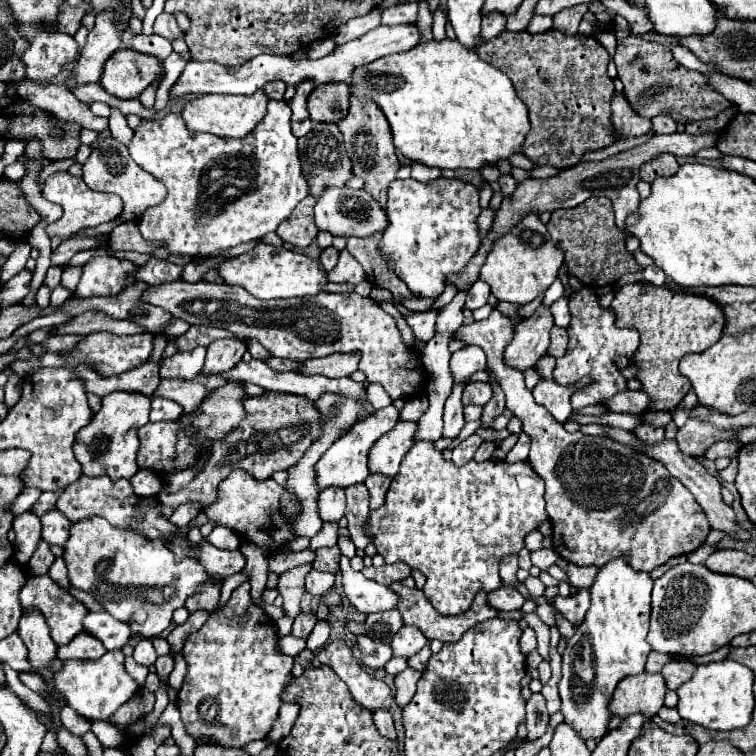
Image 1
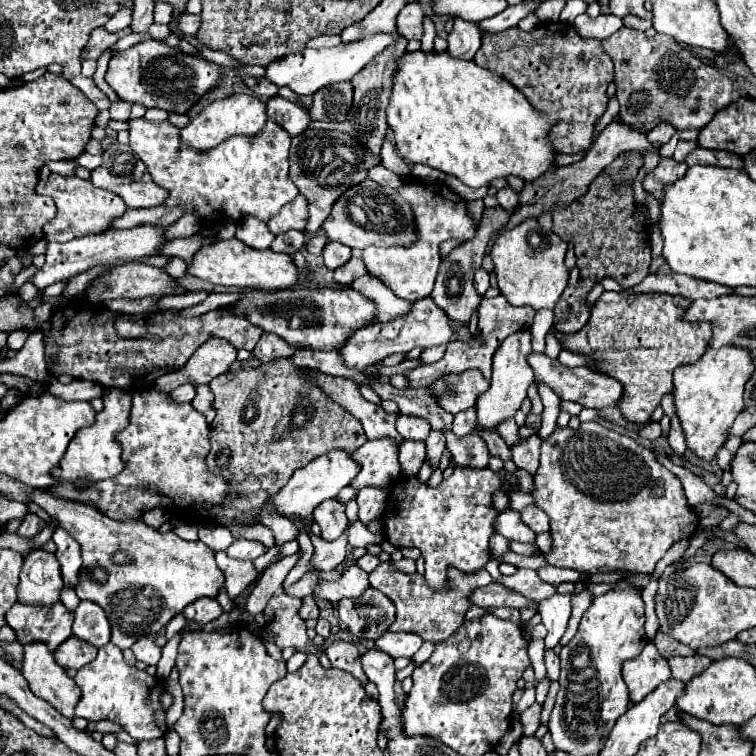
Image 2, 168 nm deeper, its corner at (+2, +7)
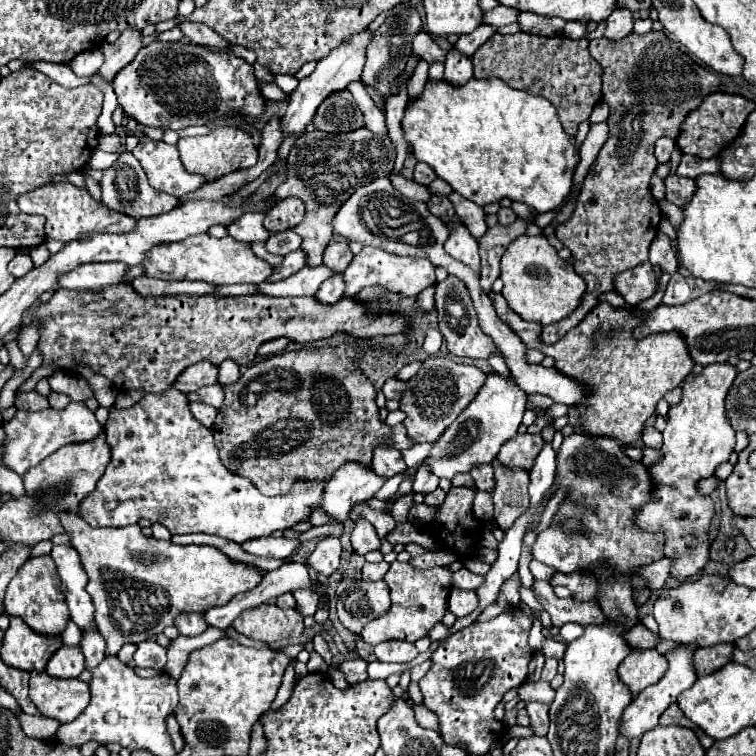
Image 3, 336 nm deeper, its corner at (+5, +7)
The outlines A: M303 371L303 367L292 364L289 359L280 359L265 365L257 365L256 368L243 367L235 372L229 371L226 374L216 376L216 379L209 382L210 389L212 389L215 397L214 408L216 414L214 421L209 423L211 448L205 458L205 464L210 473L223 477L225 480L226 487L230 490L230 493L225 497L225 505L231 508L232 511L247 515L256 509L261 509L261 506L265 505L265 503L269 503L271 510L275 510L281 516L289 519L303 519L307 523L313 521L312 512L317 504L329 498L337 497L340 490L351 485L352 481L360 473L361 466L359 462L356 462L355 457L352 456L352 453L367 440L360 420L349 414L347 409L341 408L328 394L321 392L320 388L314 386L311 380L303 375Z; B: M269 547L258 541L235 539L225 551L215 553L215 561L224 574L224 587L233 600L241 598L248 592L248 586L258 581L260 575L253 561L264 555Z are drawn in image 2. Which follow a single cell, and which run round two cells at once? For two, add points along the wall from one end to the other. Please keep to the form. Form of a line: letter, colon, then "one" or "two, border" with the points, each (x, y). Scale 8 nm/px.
A: two, border (351, 453), (345, 448), (335, 447), (315, 456), (301, 468), (298, 468), (269, 502)
B: two, border (225, 550), (229, 557), (252, 561)

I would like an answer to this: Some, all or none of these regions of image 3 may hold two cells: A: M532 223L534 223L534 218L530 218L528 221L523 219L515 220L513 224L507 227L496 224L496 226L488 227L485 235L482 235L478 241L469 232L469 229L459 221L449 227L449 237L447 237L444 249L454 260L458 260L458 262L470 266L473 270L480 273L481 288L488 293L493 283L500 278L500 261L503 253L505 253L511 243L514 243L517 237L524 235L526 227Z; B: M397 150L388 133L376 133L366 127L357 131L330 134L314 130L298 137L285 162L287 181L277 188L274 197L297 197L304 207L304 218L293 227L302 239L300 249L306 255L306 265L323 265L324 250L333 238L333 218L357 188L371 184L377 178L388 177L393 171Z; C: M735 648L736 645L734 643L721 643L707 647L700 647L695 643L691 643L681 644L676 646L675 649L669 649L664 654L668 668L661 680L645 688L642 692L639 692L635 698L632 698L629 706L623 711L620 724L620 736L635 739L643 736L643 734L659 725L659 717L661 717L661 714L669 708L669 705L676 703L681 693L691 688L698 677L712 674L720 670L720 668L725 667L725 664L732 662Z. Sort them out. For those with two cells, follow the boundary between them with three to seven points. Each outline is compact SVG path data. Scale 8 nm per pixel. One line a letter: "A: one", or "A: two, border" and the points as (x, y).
A: two, border (478, 241), (477, 250), (480, 272)
B: one
C: two, border (700, 647), (693, 655), (693, 662), (698, 676)

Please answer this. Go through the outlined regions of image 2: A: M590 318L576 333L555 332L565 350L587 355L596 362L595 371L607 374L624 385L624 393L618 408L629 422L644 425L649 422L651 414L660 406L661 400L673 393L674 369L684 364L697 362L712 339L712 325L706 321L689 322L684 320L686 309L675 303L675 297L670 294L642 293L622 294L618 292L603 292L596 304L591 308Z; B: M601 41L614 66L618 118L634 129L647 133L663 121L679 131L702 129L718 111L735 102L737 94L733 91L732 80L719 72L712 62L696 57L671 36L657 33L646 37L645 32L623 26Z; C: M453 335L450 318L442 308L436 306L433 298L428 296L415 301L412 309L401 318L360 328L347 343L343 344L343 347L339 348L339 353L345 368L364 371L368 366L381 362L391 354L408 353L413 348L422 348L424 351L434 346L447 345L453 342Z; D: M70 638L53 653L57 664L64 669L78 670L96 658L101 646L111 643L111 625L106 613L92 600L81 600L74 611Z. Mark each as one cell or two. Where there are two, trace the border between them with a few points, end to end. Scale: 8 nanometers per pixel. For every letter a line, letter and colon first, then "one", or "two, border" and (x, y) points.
A: one
B: one
C: one
D: two, border (72, 635), (85, 639), (98, 648)

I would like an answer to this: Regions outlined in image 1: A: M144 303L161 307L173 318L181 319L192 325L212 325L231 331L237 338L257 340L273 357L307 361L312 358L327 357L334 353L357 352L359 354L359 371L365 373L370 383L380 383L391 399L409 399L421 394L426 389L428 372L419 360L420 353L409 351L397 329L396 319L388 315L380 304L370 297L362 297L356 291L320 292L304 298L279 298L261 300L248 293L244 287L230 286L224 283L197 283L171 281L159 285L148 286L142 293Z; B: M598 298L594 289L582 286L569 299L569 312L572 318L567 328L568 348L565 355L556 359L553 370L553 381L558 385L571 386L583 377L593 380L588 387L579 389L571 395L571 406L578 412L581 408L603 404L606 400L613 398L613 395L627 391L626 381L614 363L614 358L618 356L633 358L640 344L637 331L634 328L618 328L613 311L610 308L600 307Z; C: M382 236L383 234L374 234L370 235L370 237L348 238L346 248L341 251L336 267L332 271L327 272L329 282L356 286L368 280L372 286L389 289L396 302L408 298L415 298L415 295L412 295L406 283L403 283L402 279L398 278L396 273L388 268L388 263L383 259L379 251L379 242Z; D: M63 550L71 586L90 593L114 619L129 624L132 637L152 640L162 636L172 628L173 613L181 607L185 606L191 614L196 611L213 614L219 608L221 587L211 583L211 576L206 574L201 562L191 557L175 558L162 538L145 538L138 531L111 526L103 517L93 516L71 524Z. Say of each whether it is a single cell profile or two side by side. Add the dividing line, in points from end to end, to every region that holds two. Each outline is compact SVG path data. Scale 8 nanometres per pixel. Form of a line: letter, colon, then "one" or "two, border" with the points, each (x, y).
A: one
B: one
C: two, border (345, 249), (362, 267), (367, 279)
D: two, border (210, 582), (206, 582), (185, 602), (185, 605)

